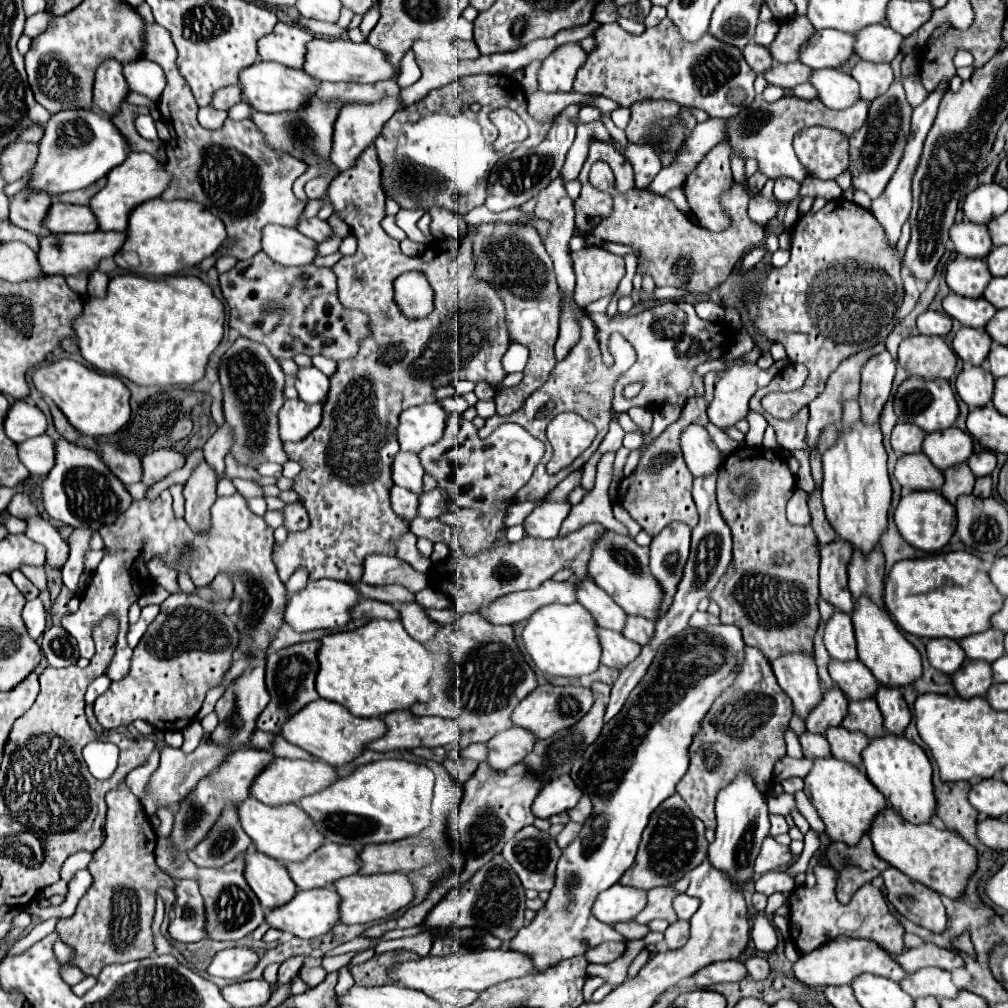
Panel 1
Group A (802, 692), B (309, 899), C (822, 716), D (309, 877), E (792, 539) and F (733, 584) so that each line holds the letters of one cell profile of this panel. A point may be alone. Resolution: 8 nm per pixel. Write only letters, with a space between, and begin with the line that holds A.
A
B
C
D
E F

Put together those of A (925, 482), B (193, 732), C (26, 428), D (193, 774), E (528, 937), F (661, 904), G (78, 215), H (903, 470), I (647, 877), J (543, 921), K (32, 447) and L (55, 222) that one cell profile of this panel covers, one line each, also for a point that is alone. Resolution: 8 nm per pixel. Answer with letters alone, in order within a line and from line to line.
A H
B
C
D
E J
F
G L
I
K

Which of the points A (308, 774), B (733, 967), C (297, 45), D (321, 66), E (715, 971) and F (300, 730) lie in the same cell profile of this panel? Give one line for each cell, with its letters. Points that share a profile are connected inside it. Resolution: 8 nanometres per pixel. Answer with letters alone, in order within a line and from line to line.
A
B E
C
D
F

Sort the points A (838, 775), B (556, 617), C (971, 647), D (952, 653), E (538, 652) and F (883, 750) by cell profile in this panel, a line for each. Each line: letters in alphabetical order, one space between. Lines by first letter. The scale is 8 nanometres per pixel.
A
B E
C
D
F

